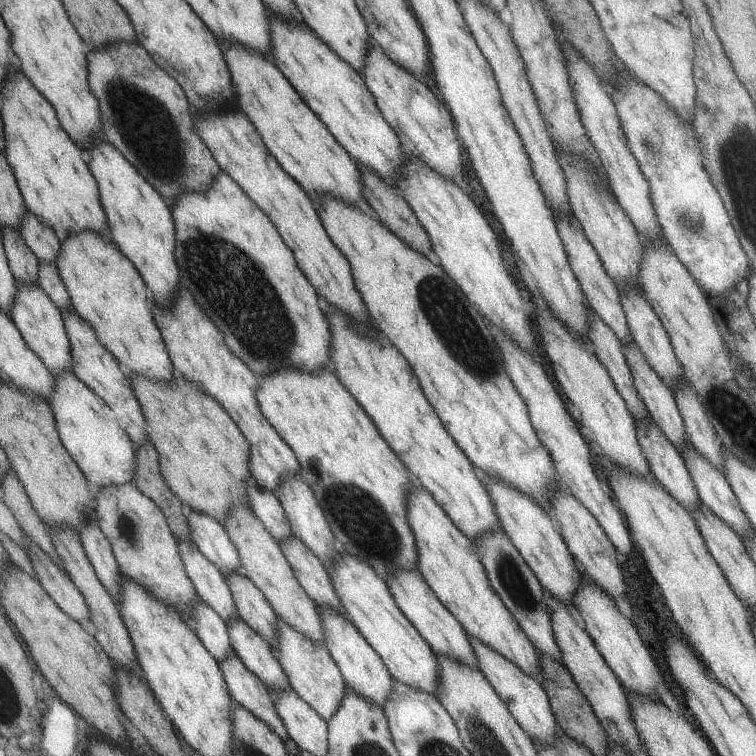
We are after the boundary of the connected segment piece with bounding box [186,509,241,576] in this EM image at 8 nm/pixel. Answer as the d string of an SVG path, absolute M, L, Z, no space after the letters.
M186 510L190 536L199 551L226 576L241 574L239 556L220 521L204 513Z

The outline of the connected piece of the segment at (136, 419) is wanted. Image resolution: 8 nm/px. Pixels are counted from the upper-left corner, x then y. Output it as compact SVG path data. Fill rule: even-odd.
M68 310L64 311L62 316L66 336L69 340L71 370L73 373L113 410L120 426L136 446L148 441L144 415L130 386L127 372L120 366L114 355L100 344L94 329L85 320L82 320L78 313L74 310Z

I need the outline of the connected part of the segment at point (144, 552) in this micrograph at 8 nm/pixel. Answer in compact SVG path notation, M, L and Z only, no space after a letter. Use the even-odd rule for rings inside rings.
M130 482L100 487L93 511L101 531L110 541L122 576L143 586L155 599L175 610L187 622L191 606L200 600L185 573L177 538L158 505Z

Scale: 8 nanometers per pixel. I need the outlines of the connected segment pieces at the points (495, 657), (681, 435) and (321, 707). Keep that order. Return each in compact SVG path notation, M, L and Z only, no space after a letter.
M469 636L469 641L472 645L473 656L476 657L477 666L492 688L499 694L516 722L519 722L526 734L529 734L530 738L534 740L534 744L538 741L551 743L557 737L559 728L552 714L548 695L540 682L477 638Z
M633 341L623 344L623 353L626 357L628 368L630 369L634 386L638 396L647 408L647 412L652 420L660 427L663 435L682 452L688 445L688 438L684 428L683 418L678 410L673 390L655 373L655 370L647 363L642 351Z
M278 618L277 648L274 654L288 677L290 688L324 720L328 720L338 710L347 688L344 677L326 645L308 638Z

